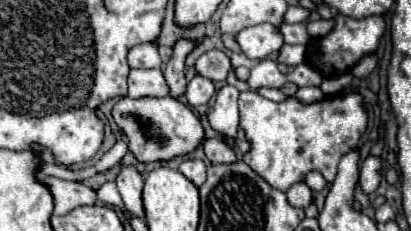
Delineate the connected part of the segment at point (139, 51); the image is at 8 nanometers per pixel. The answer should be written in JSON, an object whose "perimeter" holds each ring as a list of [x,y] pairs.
{"perimeter":[[[146,42],[130,48],[128,64],[130,68],[160,68],[160,54],[156,44]]]}

